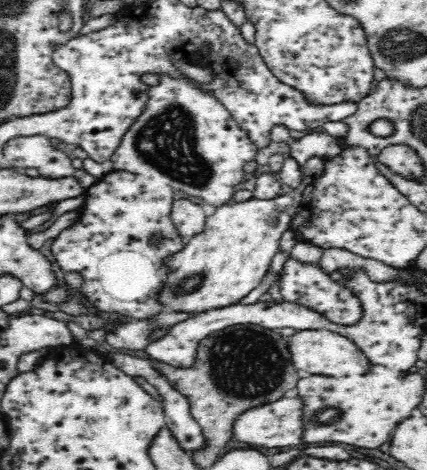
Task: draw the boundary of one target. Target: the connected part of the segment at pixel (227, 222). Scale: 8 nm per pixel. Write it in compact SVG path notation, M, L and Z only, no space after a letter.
M311 156L305 163L305 177L297 188L290 192L277 195L275 198L263 200L250 198L243 202L230 202L216 207L215 212L207 216L206 223L199 234L194 235L178 253L175 253L167 262L168 276L158 293L158 300L165 306L165 310L173 312L203 312L215 308L229 307L240 298L249 294L253 288L261 284L263 277L269 271L269 264L277 251L279 240L283 232L289 230L292 217L300 209L301 196L305 187L313 178L319 178L323 174L323 159L319 156Z

